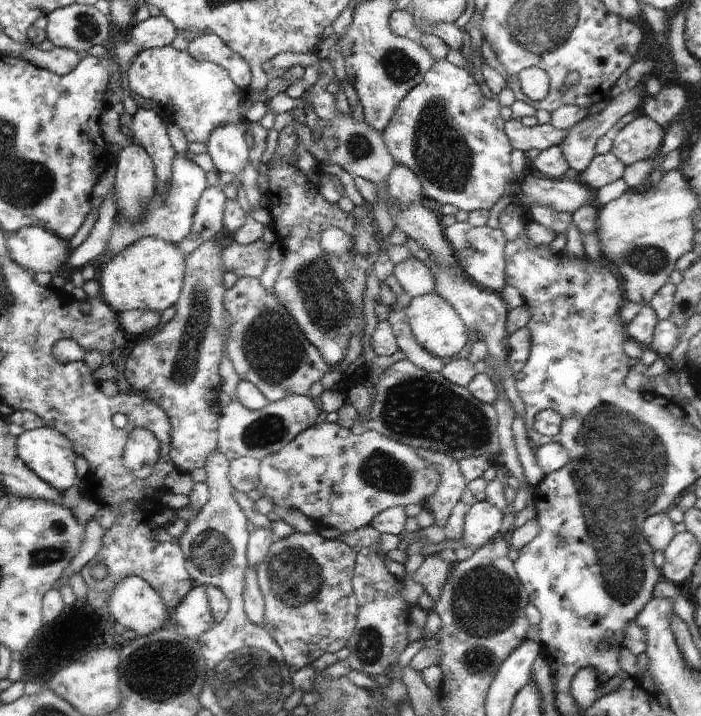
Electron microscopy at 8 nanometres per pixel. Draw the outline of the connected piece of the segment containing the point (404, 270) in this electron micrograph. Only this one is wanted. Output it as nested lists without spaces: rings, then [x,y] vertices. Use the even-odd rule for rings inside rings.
[[[412,256],[395,266],[393,276],[410,297],[428,295],[435,290],[431,270]]]

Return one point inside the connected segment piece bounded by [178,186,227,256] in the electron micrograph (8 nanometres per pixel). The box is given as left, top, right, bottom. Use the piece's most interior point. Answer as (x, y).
(208, 220)

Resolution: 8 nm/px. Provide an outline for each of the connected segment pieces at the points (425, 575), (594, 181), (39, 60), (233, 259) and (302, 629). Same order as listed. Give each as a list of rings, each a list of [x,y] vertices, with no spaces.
[[[430,555],[424,558],[420,567],[412,575],[412,579],[424,588],[424,592],[428,593],[434,602],[438,602],[450,567],[451,563],[440,556]]]
[[[613,153],[596,155],[578,180],[587,185],[591,192],[597,192],[603,186],[622,178],[624,170],[624,164]]]
[[[28,45],[21,58],[37,68],[54,72],[56,75],[69,74],[80,62],[74,50],[63,47],[52,48],[46,52],[38,46]]]
[[[263,239],[252,244],[238,245],[232,242],[223,248],[221,262],[223,271],[231,271],[238,277],[259,277],[264,273],[269,260],[270,244]]]
[[[295,531],[287,538],[273,541],[266,559],[257,564],[257,582],[265,603],[263,628],[278,644],[291,674],[310,665],[323,654],[339,654],[353,636],[358,609],[351,584],[355,556],[341,538],[324,539],[315,531]]]

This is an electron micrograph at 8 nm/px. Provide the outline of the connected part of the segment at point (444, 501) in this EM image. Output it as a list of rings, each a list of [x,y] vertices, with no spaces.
[[[421,449],[417,450],[417,454],[438,470],[440,476],[438,489],[427,500],[426,506],[432,512],[435,525],[442,527],[467,488],[465,477],[461,474],[458,461],[446,454]]]

